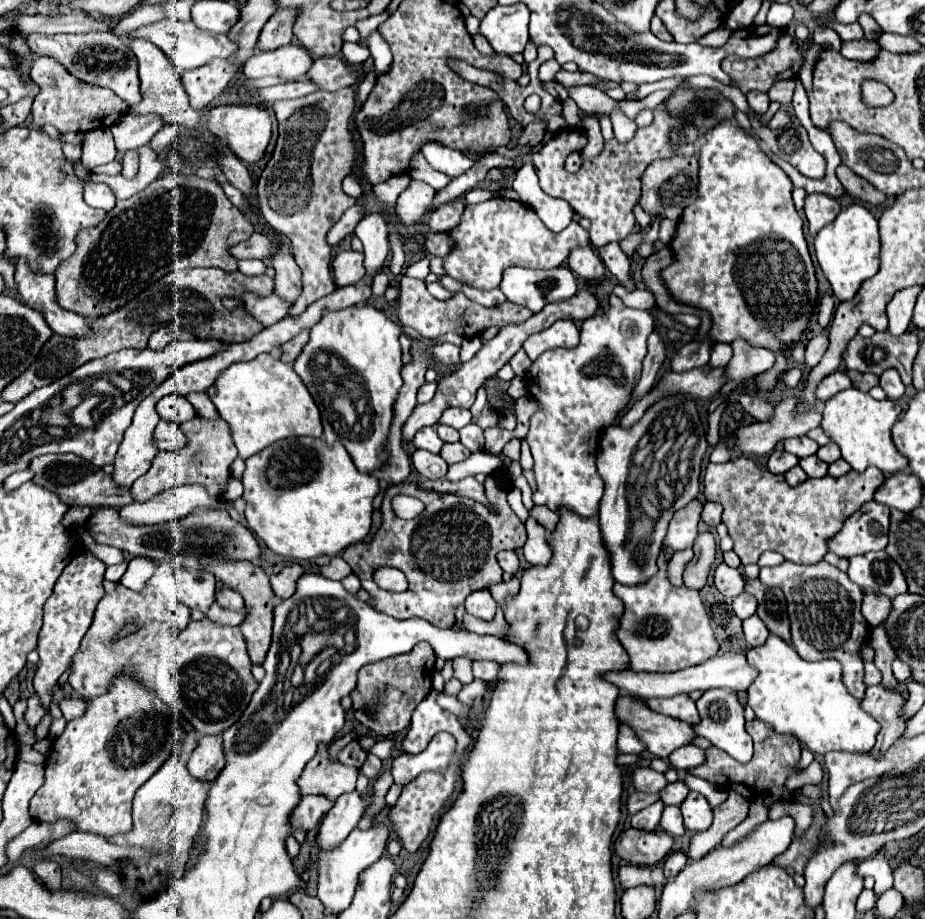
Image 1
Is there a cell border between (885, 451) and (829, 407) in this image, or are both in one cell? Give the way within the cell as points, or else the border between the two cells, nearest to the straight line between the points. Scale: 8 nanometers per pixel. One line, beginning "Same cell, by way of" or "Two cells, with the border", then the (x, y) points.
Same cell, by way of (858, 428)

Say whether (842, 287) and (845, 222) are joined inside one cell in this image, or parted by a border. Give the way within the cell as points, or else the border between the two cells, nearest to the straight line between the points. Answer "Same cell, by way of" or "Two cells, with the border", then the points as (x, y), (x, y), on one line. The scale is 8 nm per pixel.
Same cell, by way of (837, 286)

